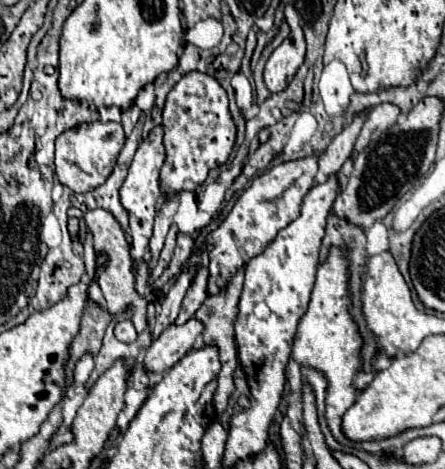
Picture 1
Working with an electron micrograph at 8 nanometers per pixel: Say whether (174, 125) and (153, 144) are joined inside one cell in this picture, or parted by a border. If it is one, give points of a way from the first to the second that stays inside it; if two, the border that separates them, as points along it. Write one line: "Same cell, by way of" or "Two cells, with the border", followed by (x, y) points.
Two cells, with the border (160, 121), (164, 126), (163, 144), (166, 150), (165, 163), (161, 168), (161, 190), (163, 198)

